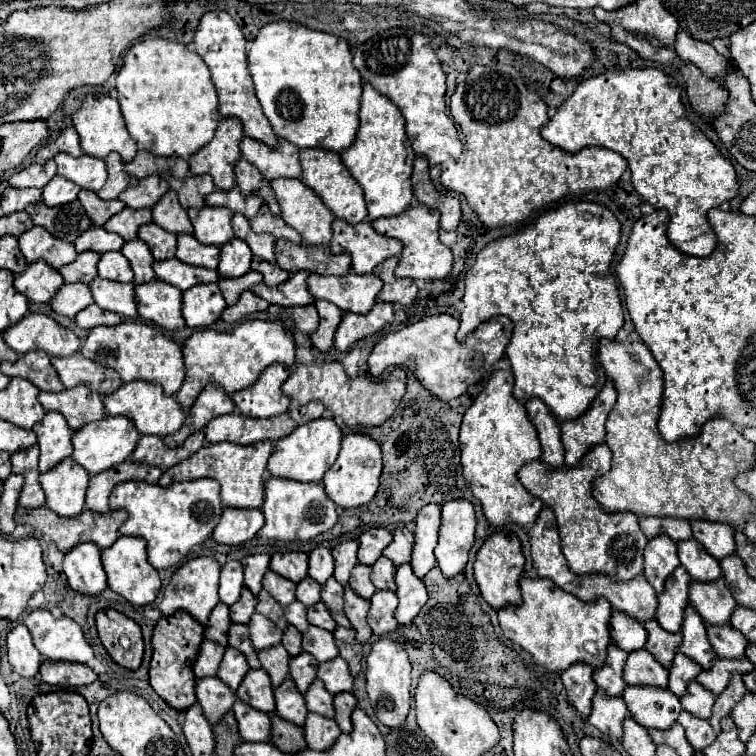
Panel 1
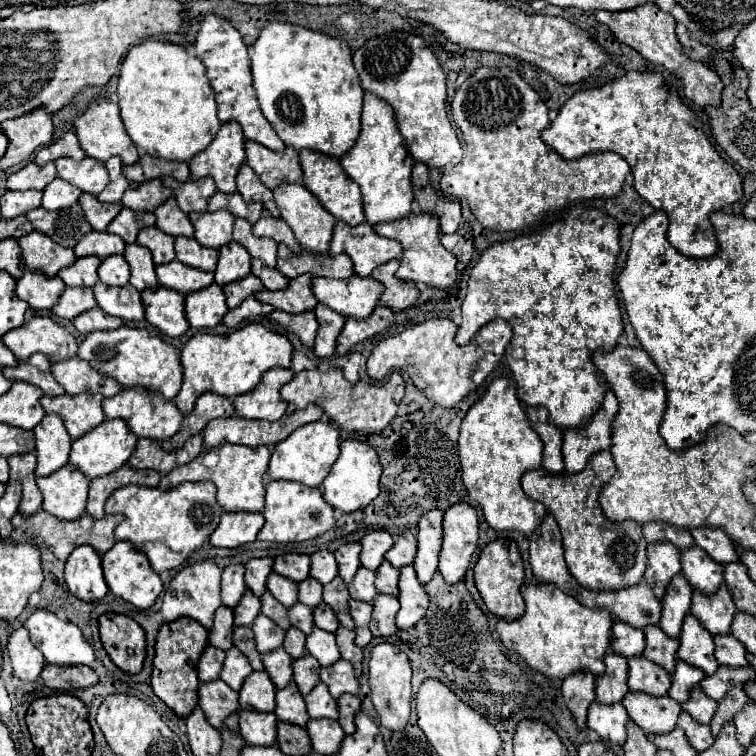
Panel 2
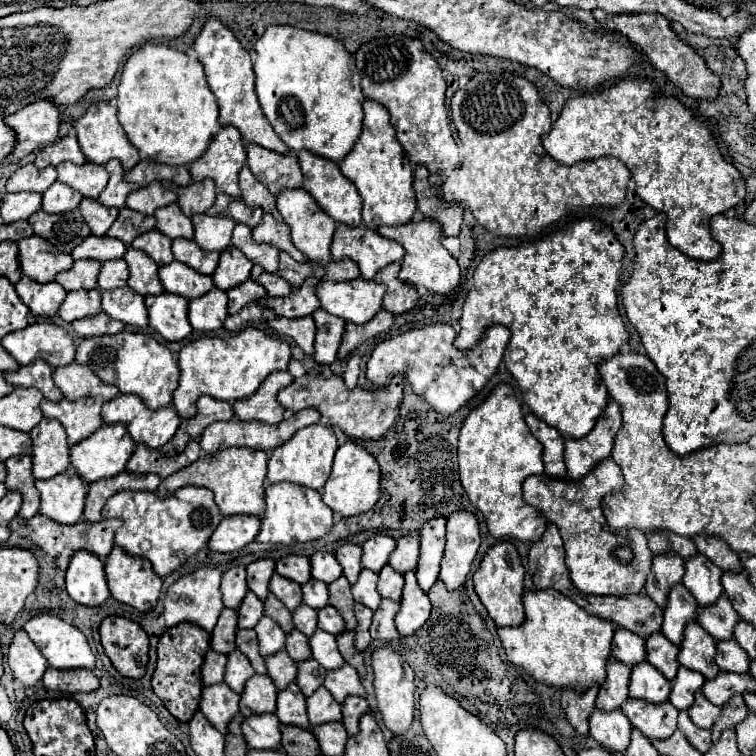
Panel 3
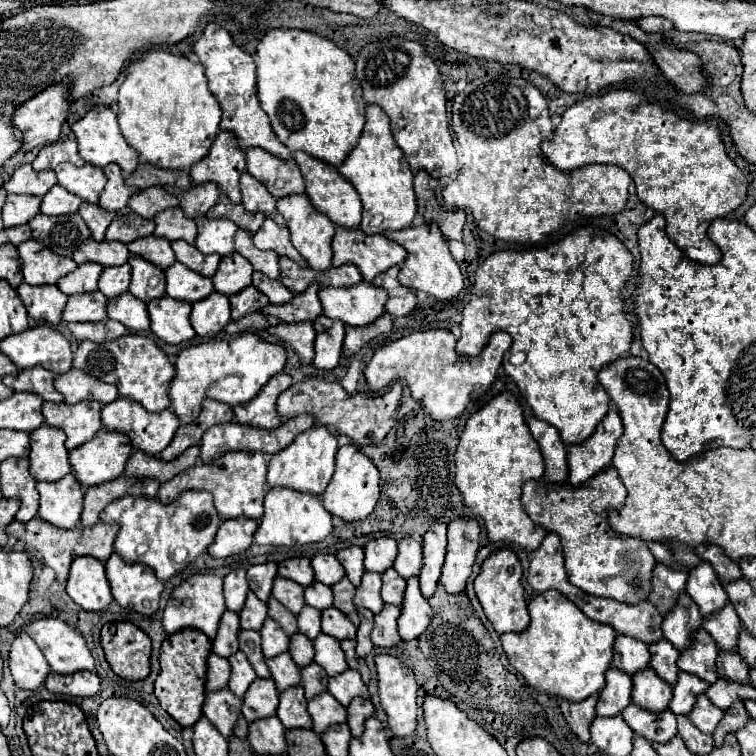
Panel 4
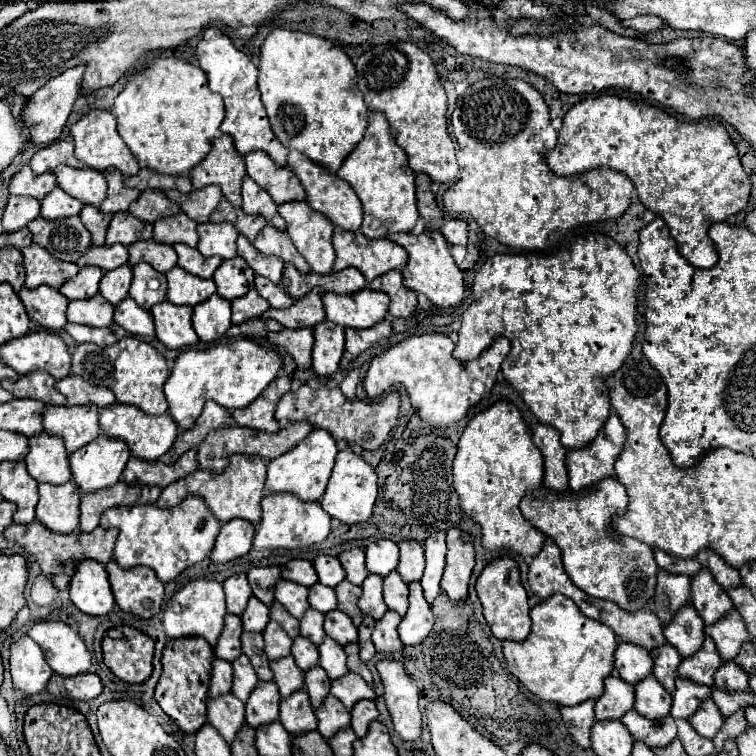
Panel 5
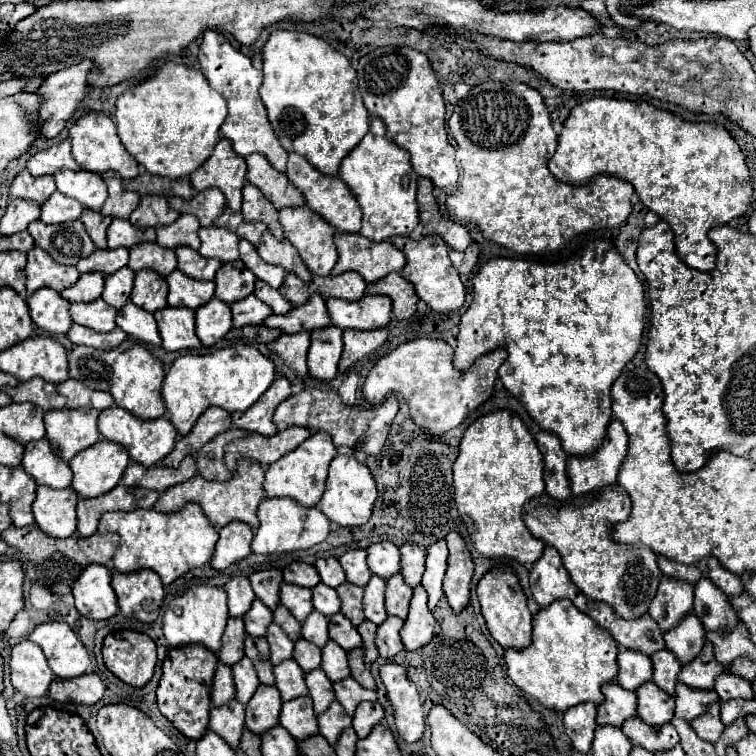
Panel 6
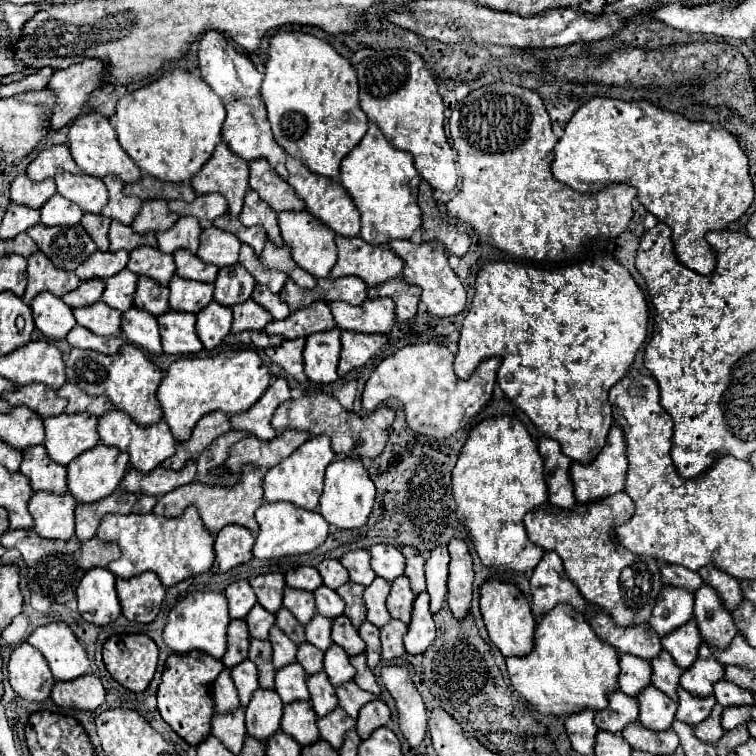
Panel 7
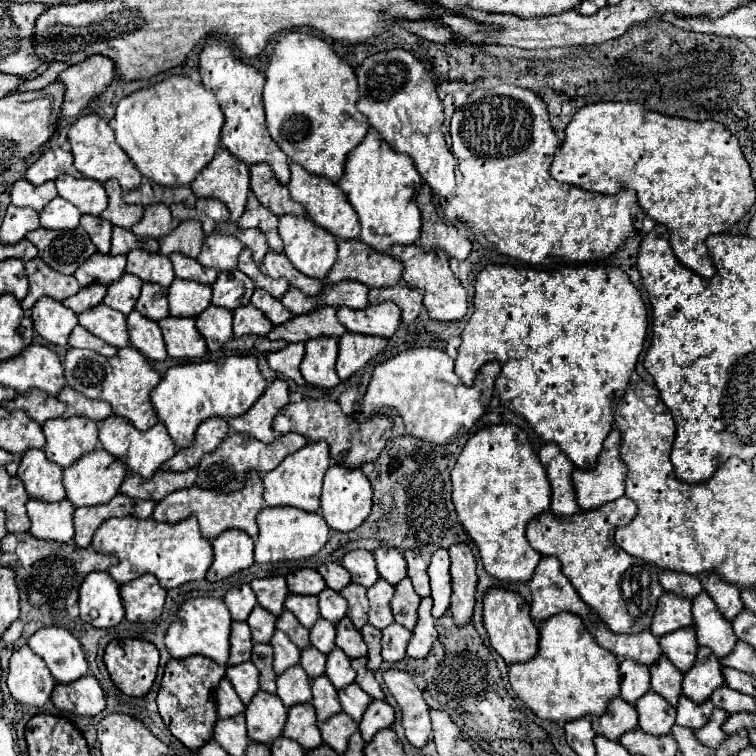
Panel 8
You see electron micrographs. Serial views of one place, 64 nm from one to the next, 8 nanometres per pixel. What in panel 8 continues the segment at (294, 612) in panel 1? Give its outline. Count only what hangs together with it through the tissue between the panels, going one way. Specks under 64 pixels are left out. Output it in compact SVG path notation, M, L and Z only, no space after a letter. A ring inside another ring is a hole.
M318 618L316 624L310 628L310 644L324 654L330 654L330 650L336 648L334 636L336 636L334 624L324 618Z

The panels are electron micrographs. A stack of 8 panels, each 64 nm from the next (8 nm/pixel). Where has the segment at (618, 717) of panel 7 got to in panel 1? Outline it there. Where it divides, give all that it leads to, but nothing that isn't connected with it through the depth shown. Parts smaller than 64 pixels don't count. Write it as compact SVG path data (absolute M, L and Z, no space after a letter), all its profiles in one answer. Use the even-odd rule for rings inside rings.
M614 642L608 646L608 658L602 664L602 668L594 670L594 682L598 688L604 688L608 696L620 696L622 690L626 688L626 682L622 678L622 670L626 664L626 650L616 646Z

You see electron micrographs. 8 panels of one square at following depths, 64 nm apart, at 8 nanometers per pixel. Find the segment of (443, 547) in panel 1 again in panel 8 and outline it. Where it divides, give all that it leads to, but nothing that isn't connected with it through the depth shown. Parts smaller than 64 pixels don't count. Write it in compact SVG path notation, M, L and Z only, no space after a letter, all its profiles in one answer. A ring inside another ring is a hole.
M452 544L450 552L450 576L452 576L452 600L450 612L458 626L466 624L474 612L476 594L476 560L468 544Z

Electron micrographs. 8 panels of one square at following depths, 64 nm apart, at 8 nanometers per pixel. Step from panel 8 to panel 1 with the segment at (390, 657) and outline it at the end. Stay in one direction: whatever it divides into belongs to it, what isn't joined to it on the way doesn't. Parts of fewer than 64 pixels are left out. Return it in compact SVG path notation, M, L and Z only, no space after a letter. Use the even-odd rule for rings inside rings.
M376 590L370 598L370 612L368 612L368 624L374 634L386 634L392 632L398 622L394 618L398 598L390 590Z

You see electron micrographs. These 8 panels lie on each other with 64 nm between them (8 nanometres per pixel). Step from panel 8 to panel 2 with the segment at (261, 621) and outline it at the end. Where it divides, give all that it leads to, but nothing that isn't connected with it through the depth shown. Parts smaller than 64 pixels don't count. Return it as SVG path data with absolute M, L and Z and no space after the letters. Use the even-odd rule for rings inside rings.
M246 590L242 600L232 608L232 612L236 626L252 626L254 616L260 614L260 600L250 590Z

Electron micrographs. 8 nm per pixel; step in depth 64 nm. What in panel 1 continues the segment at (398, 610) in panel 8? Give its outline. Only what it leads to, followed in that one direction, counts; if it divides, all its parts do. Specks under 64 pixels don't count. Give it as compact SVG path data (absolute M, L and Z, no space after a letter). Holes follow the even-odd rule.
M380 556L378 558L378 562L372 566L372 584L376 586L376 588L384 588L384 590L396 590L396 584L394 584L394 572L396 572L396 566L388 560L388 558L384 558L384 556Z

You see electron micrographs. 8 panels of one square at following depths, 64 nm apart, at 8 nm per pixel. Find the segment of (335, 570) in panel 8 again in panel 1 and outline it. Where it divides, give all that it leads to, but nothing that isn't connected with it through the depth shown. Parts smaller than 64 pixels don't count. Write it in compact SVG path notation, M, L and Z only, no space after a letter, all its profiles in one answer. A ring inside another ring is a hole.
M316 546L308 554L308 576L314 578L318 584L324 584L332 576L332 570L334 570L334 558L330 550L324 546Z

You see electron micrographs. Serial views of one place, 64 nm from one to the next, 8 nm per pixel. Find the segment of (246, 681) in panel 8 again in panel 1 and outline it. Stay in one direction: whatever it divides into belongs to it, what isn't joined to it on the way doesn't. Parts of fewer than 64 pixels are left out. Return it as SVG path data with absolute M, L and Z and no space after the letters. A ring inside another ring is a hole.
M226 648L224 652L224 658L220 662L220 668L218 668L218 678L230 688L230 690L238 690L242 678L246 676L246 672L250 670L250 666L246 664L242 652L238 652L236 648Z

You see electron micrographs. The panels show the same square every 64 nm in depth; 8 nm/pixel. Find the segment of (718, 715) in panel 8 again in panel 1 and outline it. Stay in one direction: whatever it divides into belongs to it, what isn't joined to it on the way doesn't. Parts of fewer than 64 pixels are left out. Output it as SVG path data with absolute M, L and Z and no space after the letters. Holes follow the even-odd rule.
M692 680L686 688L686 692L680 698L680 704L686 712L700 716L700 718L710 718L712 706L714 706L714 694L702 688L696 680Z

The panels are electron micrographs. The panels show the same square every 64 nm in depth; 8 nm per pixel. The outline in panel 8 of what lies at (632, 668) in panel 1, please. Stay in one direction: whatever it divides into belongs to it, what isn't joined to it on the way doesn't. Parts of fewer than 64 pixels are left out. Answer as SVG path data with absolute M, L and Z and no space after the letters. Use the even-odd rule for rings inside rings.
M654 690L646 692L638 702L636 710L640 716L640 728L652 736L666 736L674 726L676 708L670 706L660 694Z

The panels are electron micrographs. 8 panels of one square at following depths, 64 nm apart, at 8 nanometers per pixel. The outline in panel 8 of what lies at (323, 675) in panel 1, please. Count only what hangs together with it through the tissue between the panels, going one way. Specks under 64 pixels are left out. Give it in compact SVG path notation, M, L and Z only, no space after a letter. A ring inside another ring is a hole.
M352 682L350 686L338 690L338 698L340 698L340 704L342 704L342 710L352 716L352 720L360 722L362 718L362 712L366 710L366 706L372 702L372 698L356 684Z

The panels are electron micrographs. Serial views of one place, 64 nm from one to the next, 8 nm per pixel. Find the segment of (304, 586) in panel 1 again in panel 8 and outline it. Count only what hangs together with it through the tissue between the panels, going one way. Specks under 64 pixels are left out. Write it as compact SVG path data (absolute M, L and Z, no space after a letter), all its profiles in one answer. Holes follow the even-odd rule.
M324 588L318 594L318 606L320 606L320 616L330 622L338 622L338 618L346 616L346 608L348 608L346 600L330 588Z

